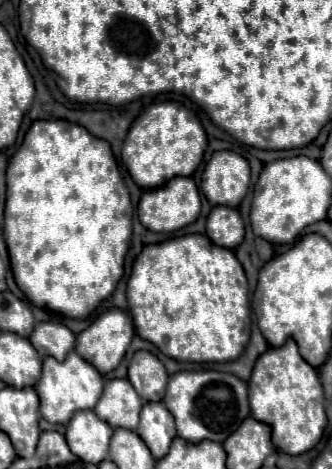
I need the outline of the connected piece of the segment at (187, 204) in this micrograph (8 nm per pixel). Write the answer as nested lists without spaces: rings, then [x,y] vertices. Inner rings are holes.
[[[173,178],[171,182],[167,182],[161,188],[143,192],[137,212],[139,212],[141,224],[145,228],[149,228],[151,232],[175,232],[175,230],[185,228],[197,220],[197,216],[201,212],[199,190],[195,186],[193,178]]]

